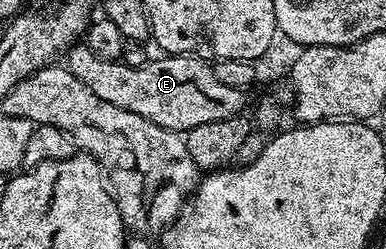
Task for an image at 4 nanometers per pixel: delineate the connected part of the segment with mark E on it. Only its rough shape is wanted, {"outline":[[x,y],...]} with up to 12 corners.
{"outline":[[66,53],[82,86],[171,132],[241,115],[245,89],[198,56],[146,66]]}

